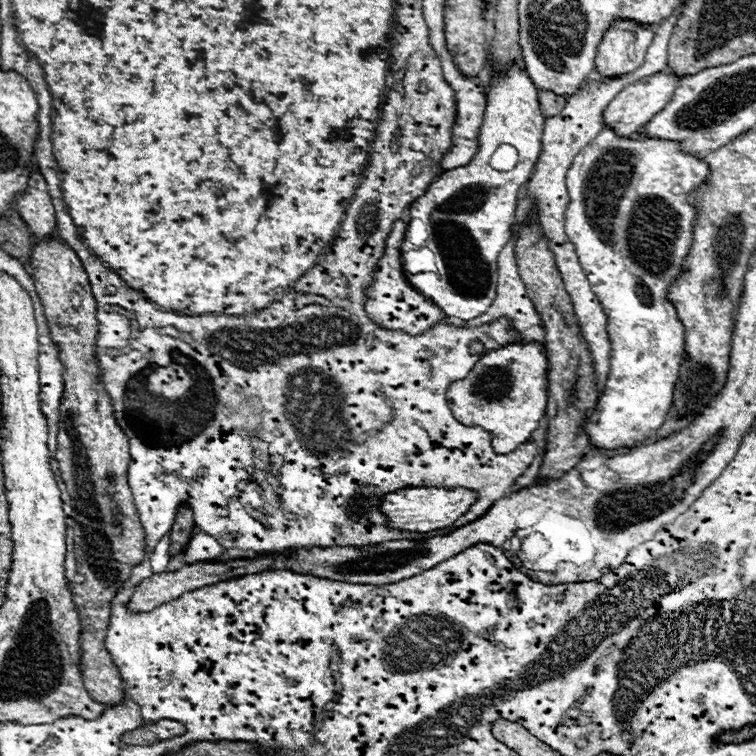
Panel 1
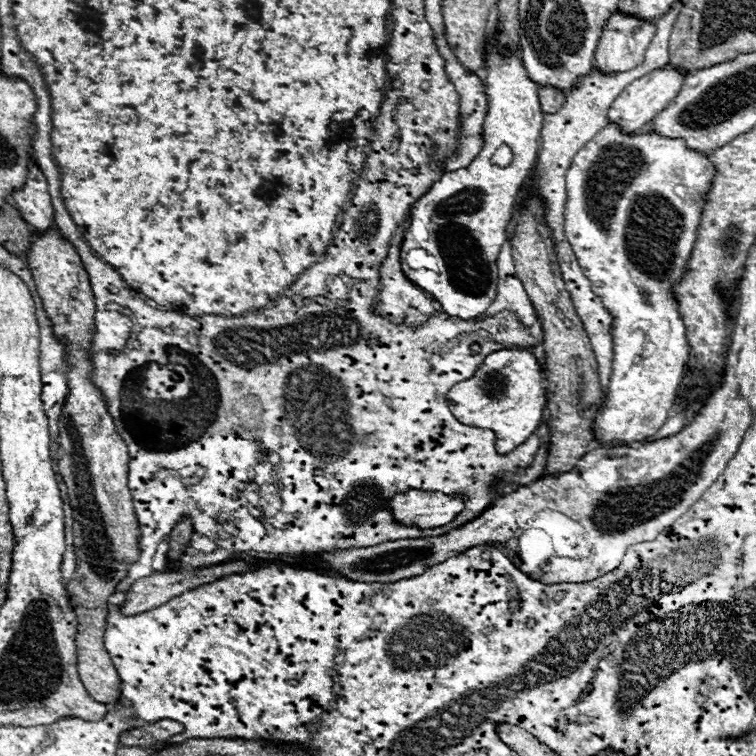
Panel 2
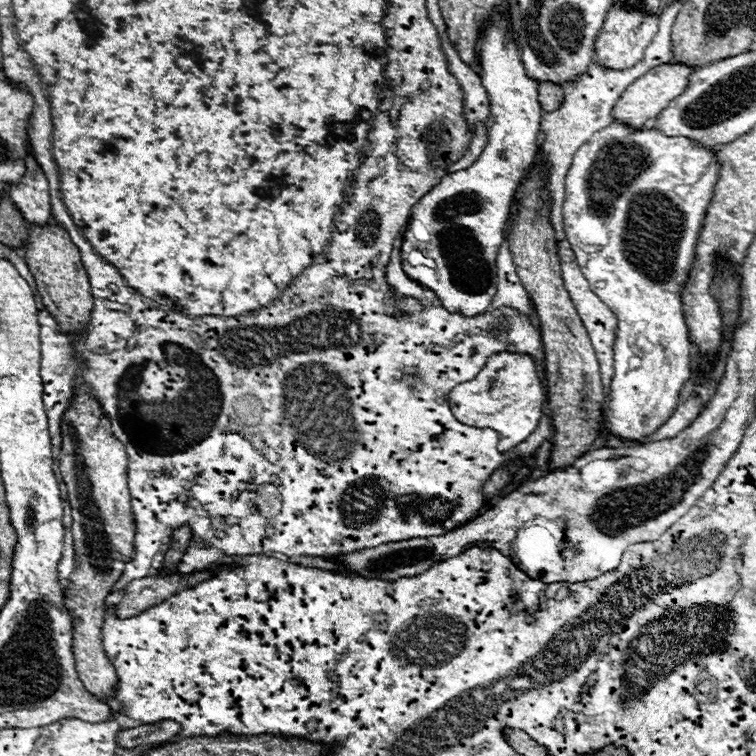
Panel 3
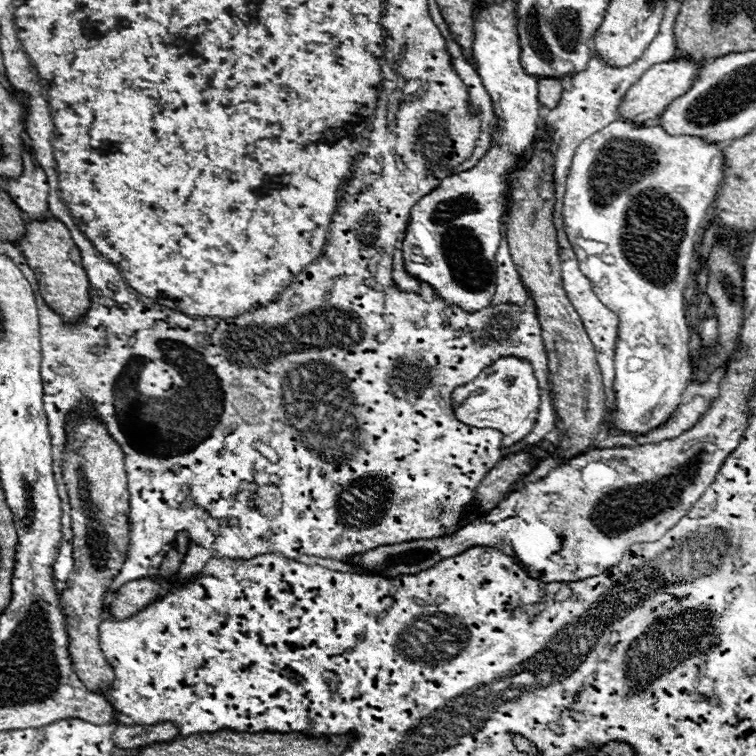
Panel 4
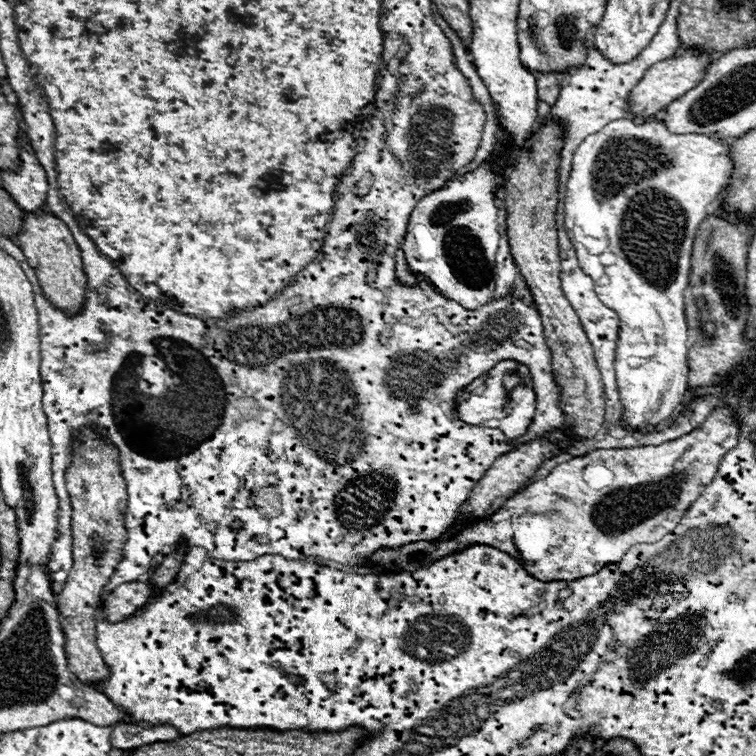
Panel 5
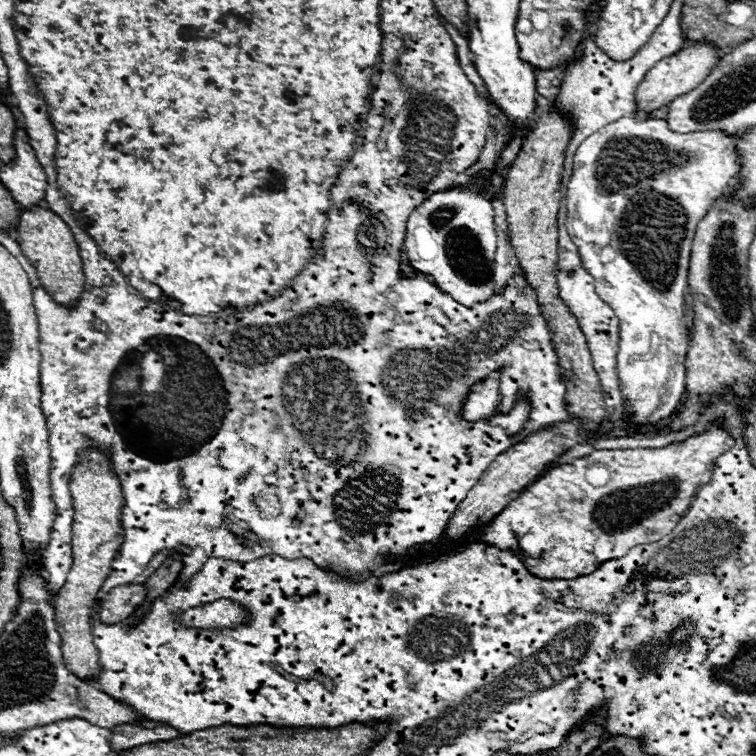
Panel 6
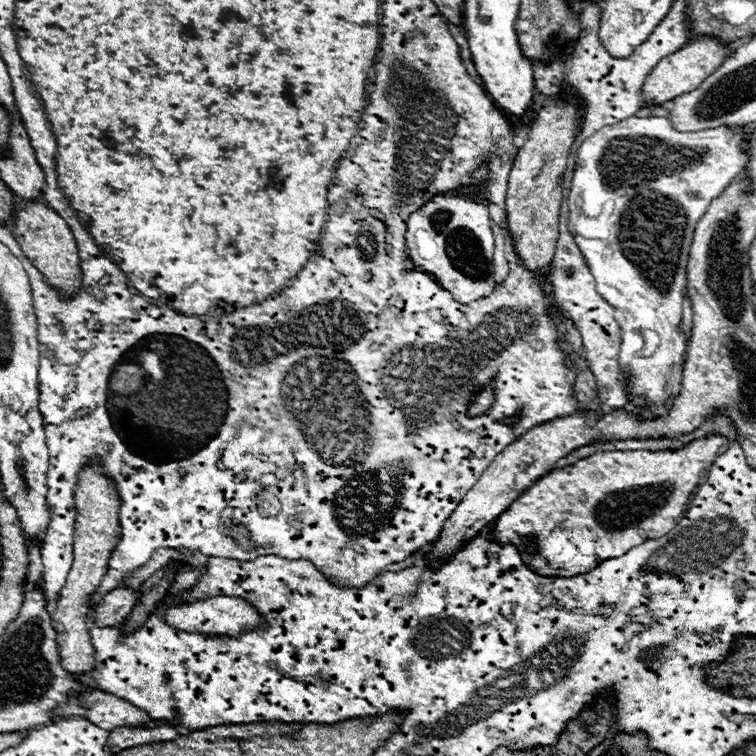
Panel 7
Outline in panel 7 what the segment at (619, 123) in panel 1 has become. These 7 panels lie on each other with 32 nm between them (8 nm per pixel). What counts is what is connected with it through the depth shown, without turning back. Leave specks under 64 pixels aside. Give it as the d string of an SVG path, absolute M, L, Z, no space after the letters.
M698 38L698 40L692 40L688 42L684 48L680 48L678 52L662 58L648 74L644 86L640 88L640 96L642 96L642 104L646 108L654 108L654 106L662 106L670 100L674 100L676 96L680 94L686 94L690 90L696 90L706 78L708 74L712 74L720 64L722 60L732 54L732 46L722 46L718 44L718 40L712 40L712 38Z

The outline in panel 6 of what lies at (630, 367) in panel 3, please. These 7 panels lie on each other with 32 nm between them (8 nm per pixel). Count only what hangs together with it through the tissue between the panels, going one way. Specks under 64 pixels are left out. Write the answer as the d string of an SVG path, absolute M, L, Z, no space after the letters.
M622 118L618 122L612 122L598 130L596 134L588 136L576 150L574 154L574 170L568 182L568 192L566 192L566 228L568 234L572 236L574 246L578 248L578 256L582 260L582 266L586 272L594 278L596 282L596 294L616 312L618 322L620 322L620 342L618 342L618 356L616 356L616 366L618 366L618 376L620 376L620 390L624 404L628 406L626 416L630 418L632 424L636 426L648 426L656 424L664 418L668 418L680 398L684 396L686 390L686 350L688 350L688 328L684 322L684 292L688 286L688 266L690 266L690 248L692 240L696 234L698 222L706 216L710 204L722 196L722 192L728 188L730 180L736 176L740 164L734 154L734 144L736 136L724 136L722 132L690 132L690 134L678 134L672 132L666 124L666 120L658 118L646 118L646 120L636 120L636 118Z

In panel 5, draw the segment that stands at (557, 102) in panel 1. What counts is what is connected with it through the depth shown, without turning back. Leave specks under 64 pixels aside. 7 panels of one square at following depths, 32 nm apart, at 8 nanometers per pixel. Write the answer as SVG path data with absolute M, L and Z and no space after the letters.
M536 74L538 98L546 102L550 108L556 104L562 90L562 74Z

